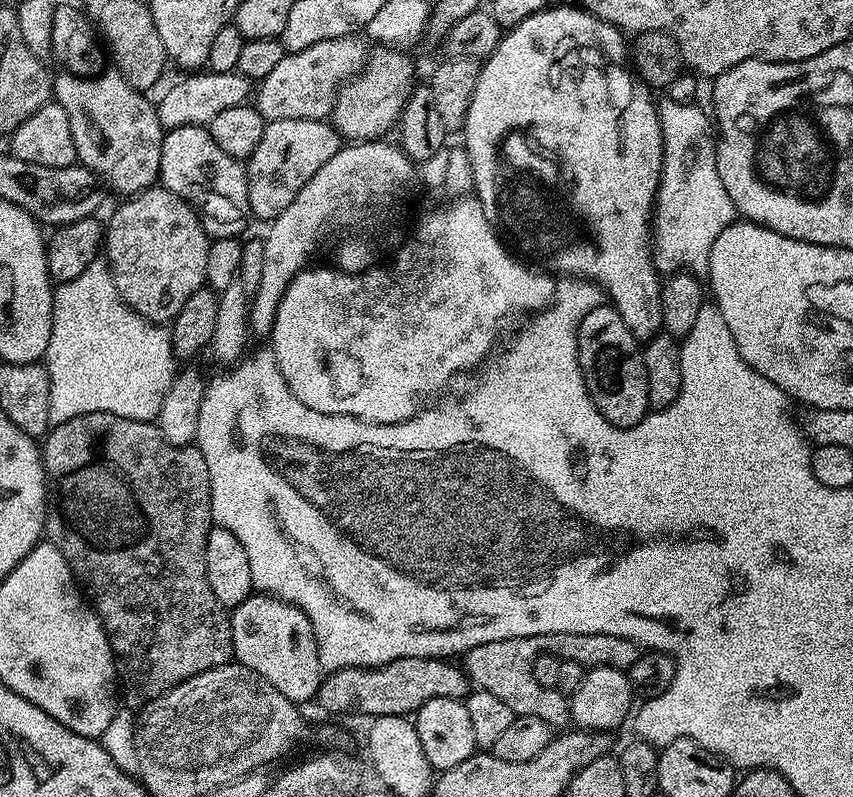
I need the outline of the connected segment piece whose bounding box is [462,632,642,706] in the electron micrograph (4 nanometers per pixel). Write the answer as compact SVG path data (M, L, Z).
M551 632L537 636L523 636L522 638L502 638L502 642L482 642L482 646L474 646L462 656L462 667L469 681L479 691L494 694L501 702L516 704L516 692L528 692L532 688L534 676L534 662L540 656L559 656L570 662L578 662L585 669L611 668L627 669L638 662L641 647L630 638L622 638L618 634L566 634L565 632Z

